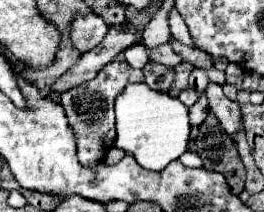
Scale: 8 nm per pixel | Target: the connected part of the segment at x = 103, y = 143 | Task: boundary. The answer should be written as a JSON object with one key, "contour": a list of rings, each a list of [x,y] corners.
{"contour":[[[111,61],[99,71],[99,75],[93,81],[83,83],[81,87],[75,87],[73,91],[67,91],[65,95],[61,95],[61,105],[65,107],[69,125],[73,127],[73,131],[77,135],[77,155],[83,165],[101,161],[107,155],[107,151],[113,147],[115,97],[125,89],[127,83],[137,83],[137,81],[143,81],[143,71],[131,69],[127,63],[121,63],[121,61]]]}

